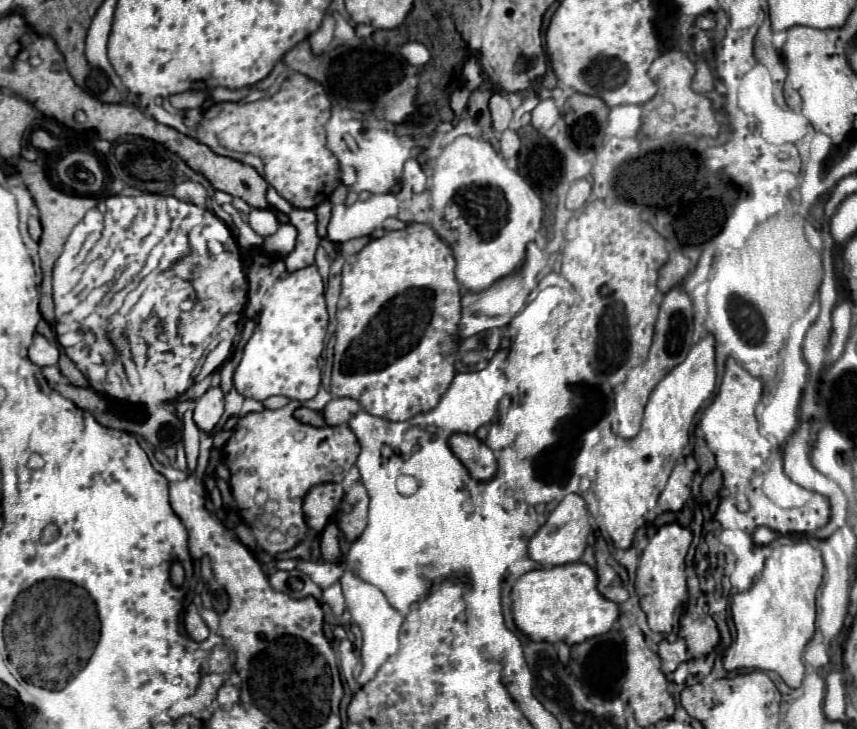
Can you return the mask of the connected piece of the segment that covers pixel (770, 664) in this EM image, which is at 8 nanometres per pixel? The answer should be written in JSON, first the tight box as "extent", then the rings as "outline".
{"extent":[723,542,823,688],"outline":[[[809,542],[785,544],[773,548],[761,578],[747,590],[735,594],[731,614],[737,628],[735,644],[723,656],[727,672],[735,668],[753,668],[777,672],[789,688],[801,686],[805,666],[801,654],[815,632],[815,594],[823,578],[823,558],[819,548]]]}

